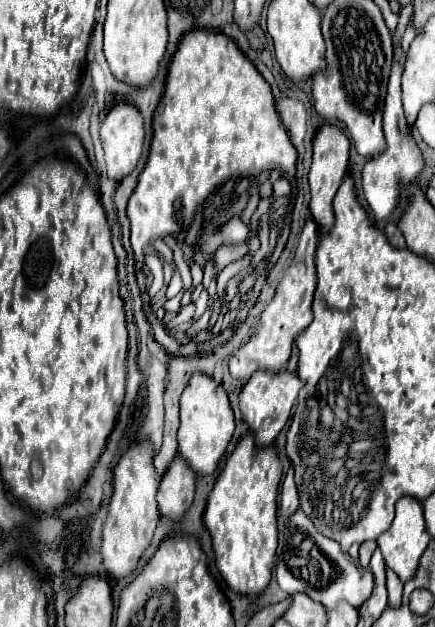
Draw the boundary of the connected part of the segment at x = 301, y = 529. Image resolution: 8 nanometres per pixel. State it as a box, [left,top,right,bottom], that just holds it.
[275,509,373,609]

